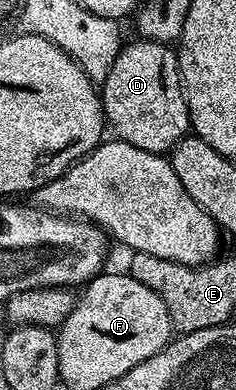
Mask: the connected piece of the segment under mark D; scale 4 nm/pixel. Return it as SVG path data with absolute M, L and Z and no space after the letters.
M143 37L133 40L133 43L125 42L121 46L109 75L103 81L104 118L115 138L138 145L138 149L146 149L155 155L164 155L171 152L177 141L190 131L188 103L184 100L184 85L180 81L180 61L177 52L169 44Z

